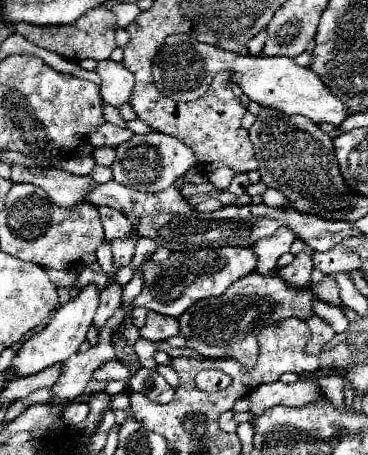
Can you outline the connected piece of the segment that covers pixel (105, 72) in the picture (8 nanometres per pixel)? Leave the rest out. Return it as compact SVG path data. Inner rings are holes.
M99 61L95 73L101 77L101 97L107 105L113 107L123 107L129 103L129 97L133 93L133 73L129 69L125 69L123 65L115 63L115 61Z

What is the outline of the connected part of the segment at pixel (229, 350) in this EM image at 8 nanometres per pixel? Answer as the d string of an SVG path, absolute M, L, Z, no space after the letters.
M249 273L247 277L235 281L223 295L197 301L191 305L191 309L185 309L185 313L179 317L181 331L177 337L169 339L173 347L191 347L199 355L209 359L237 359L245 371L249 371L257 363L257 337L259 329L283 321L289 317L307 319L313 315L311 305L313 293L305 289L305 293L295 293L293 289L287 289L275 273L271 277L259 277L259 273Z

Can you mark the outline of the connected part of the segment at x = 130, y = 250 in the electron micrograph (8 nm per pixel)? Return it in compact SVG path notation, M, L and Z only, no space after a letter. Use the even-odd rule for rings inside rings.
M135 231L131 235L131 239L123 241L123 239L113 239L111 241L111 249L113 249L113 265L119 269L121 265L129 265L131 257L135 253L135 237L139 237Z

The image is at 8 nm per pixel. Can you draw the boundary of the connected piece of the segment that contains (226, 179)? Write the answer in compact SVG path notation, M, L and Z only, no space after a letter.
M215 169L215 171L209 175L209 181L211 181L219 191L223 191L223 189L227 189L227 187L231 185L231 181L233 181L235 175L237 175L237 173L235 173L233 169Z

